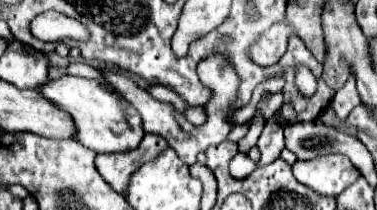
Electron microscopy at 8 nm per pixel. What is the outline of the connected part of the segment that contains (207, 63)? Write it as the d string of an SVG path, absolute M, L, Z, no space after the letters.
M210 53L208 57L204 57L200 63L198 63L198 77L202 81L204 87L208 87L212 91L212 97L210 101L204 105L204 113L206 113L206 121L204 125L192 125L188 119L186 119L186 113L184 111L178 111L174 105L168 105L168 103L162 103L162 101L156 101L152 99L144 89L140 89L132 79L124 77L124 75L118 75L118 73L112 73L108 69L104 69L106 77L108 77L108 83L140 113L142 121L144 121L144 131L146 133L156 133L156 135L162 135L168 145L172 149L176 149L178 157L182 161L186 161L188 165L196 163L196 155L198 153L204 153L212 143L222 143L228 139L230 131L236 127L232 121L230 121L230 115L236 111L234 109L234 103L236 103L236 97L238 97L238 87L240 87L240 77L236 77L236 71L232 69L232 65L228 65L228 61L224 61L224 55L222 53Z

